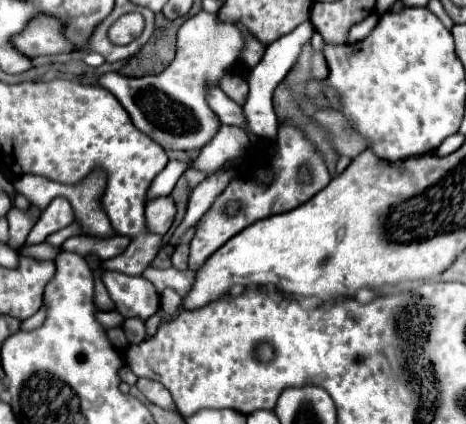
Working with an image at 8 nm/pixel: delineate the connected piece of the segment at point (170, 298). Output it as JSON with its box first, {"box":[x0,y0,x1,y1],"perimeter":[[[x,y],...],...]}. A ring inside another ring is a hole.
{"box":[161,289,183,315],"perimeter":[[[165,289],[165,291],[161,293],[161,311],[167,313],[167,315],[173,315],[173,313],[177,313],[177,309],[181,307],[181,301],[183,301],[183,299],[181,299],[175,291]]]}

